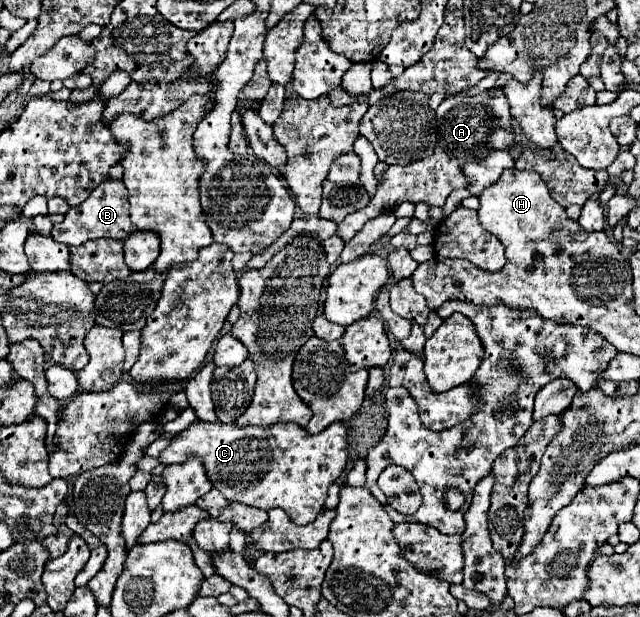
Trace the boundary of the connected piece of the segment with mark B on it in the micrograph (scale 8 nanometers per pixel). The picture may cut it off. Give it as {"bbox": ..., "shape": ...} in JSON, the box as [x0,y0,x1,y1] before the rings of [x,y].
{"bbox":[52,179,132,245],"shape":[[[106,179],[104,183],[100,183],[82,205],[72,207],[64,215],[64,221],[52,227],[52,237],[64,245],[82,245],[84,241],[98,237],[124,241],[130,233],[132,233],[132,223],[128,215],[128,191],[122,181],[114,181],[114,179]]]}

